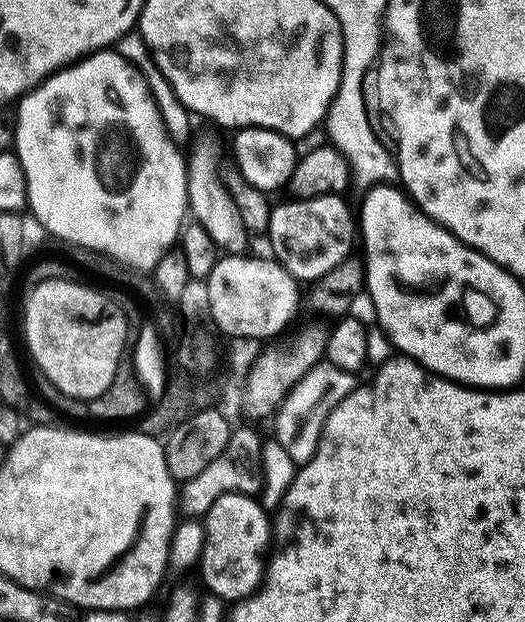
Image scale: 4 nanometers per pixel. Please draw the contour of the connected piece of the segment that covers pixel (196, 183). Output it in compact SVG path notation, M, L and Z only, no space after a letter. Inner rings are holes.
M208 132L195 133L191 141L190 149L186 159L188 162L188 210L191 219L214 238L217 249L228 254L240 254L250 240L250 233L246 226L242 226L242 214L239 213L235 198L228 192L224 184L222 172L216 169L216 148L211 144L212 136ZM196 140L196 141L195 141Z

